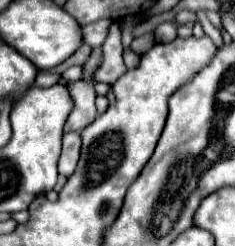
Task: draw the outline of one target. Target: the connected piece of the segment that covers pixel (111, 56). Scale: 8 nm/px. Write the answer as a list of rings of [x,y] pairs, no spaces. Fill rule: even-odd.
[[[114,23],[110,27],[108,39],[104,41],[104,51],[102,51],[102,63],[98,65],[96,73],[94,73],[95,80],[106,83],[108,85],[114,84],[126,71],[126,65],[122,61],[122,43],[120,43],[120,25]]]

